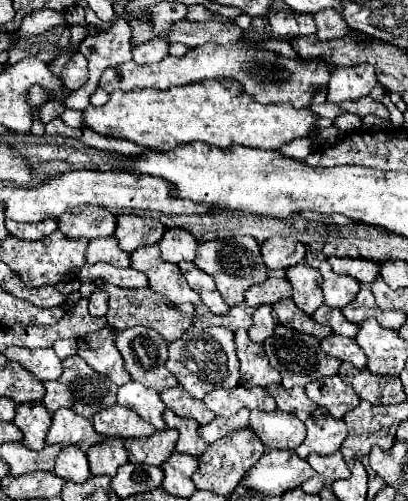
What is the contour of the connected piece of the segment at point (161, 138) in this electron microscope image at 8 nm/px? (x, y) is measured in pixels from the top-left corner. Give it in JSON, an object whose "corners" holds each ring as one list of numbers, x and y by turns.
{"corners":[[201,80,193,82,187,86,171,88,167,92,161,90,131,90,131,92,113,92,109,102,103,106,87,106,83,110,83,122,87,128,91,128,97,134,105,136,115,136,115,138,127,138,139,146,151,148,151,150,171,150,177,144,183,142,207,142,217,148,229,148,233,144,239,146,249,146,249,148,263,148,263,150,277,150,281,144,293,140,293,138,303,138,313,132,313,122,317,116,303,108,297,110,291,104,259,104,251,96,241,92,241,84,237,88,235,80]]}

